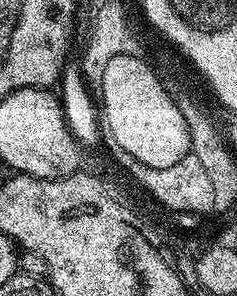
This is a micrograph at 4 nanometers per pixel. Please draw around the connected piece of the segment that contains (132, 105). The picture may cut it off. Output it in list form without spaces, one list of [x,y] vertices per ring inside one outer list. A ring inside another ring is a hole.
[[[116,56],[108,60],[102,73],[102,92],[100,110],[104,115],[104,126],[110,129],[114,137],[114,146],[128,152],[130,158],[140,160],[140,164],[148,164],[148,168],[172,168],[176,160],[180,160],[190,150],[190,133],[186,127],[184,116],[180,116],[180,108],[166,91],[162,81],[149,61],[132,56]]]

